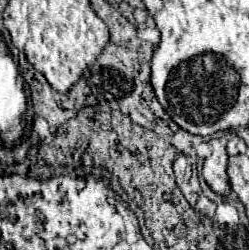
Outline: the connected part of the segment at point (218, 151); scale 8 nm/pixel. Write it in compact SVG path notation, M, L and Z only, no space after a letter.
M213 139L213 153L203 163L203 179L215 193L223 197L233 193L227 177L227 151L219 139Z

